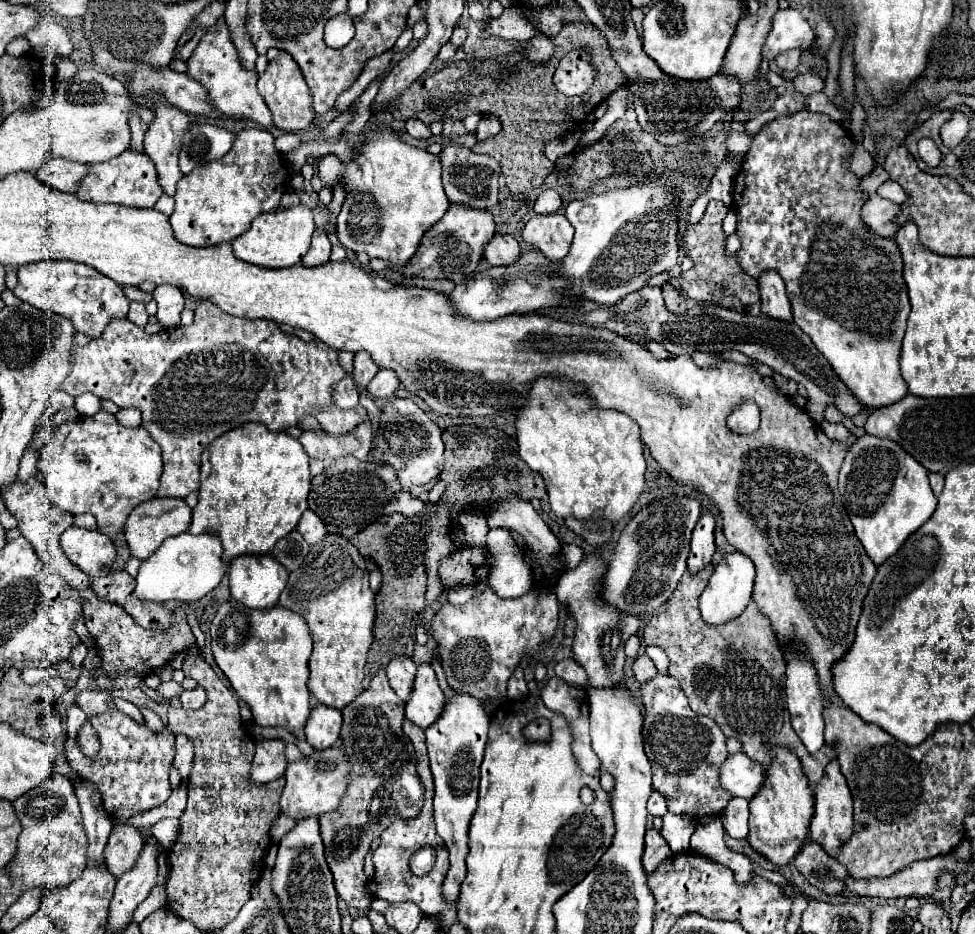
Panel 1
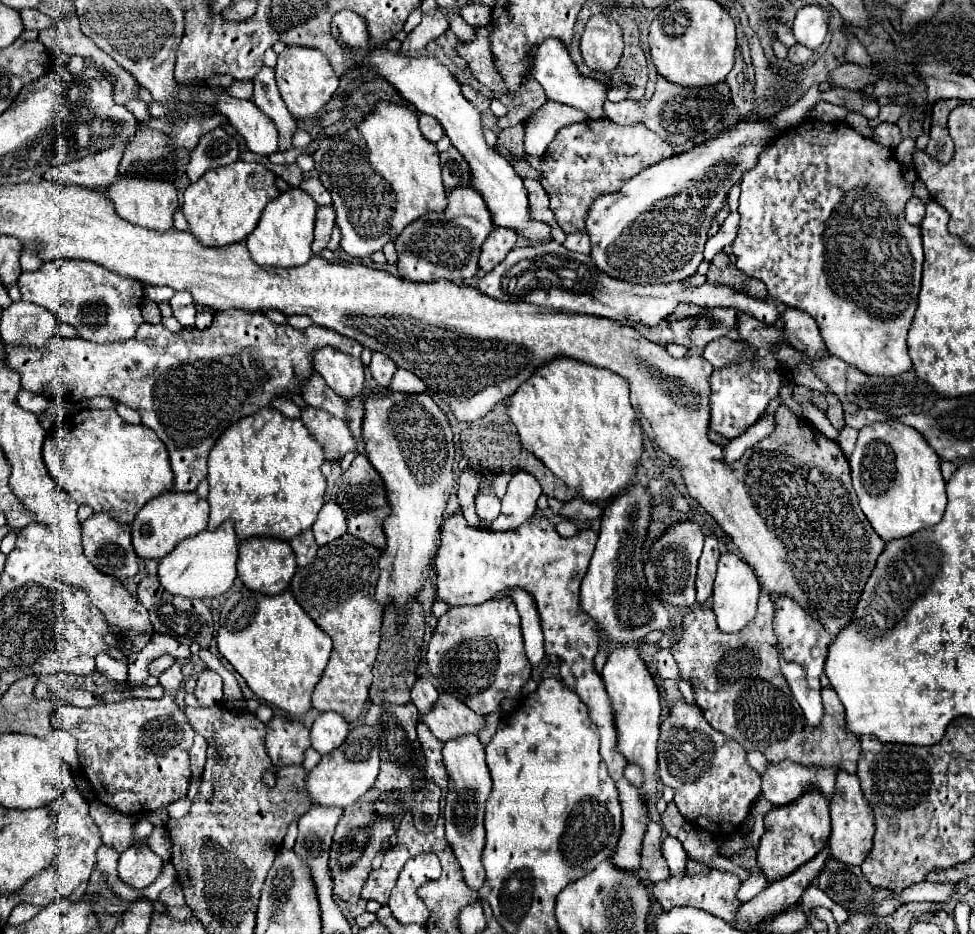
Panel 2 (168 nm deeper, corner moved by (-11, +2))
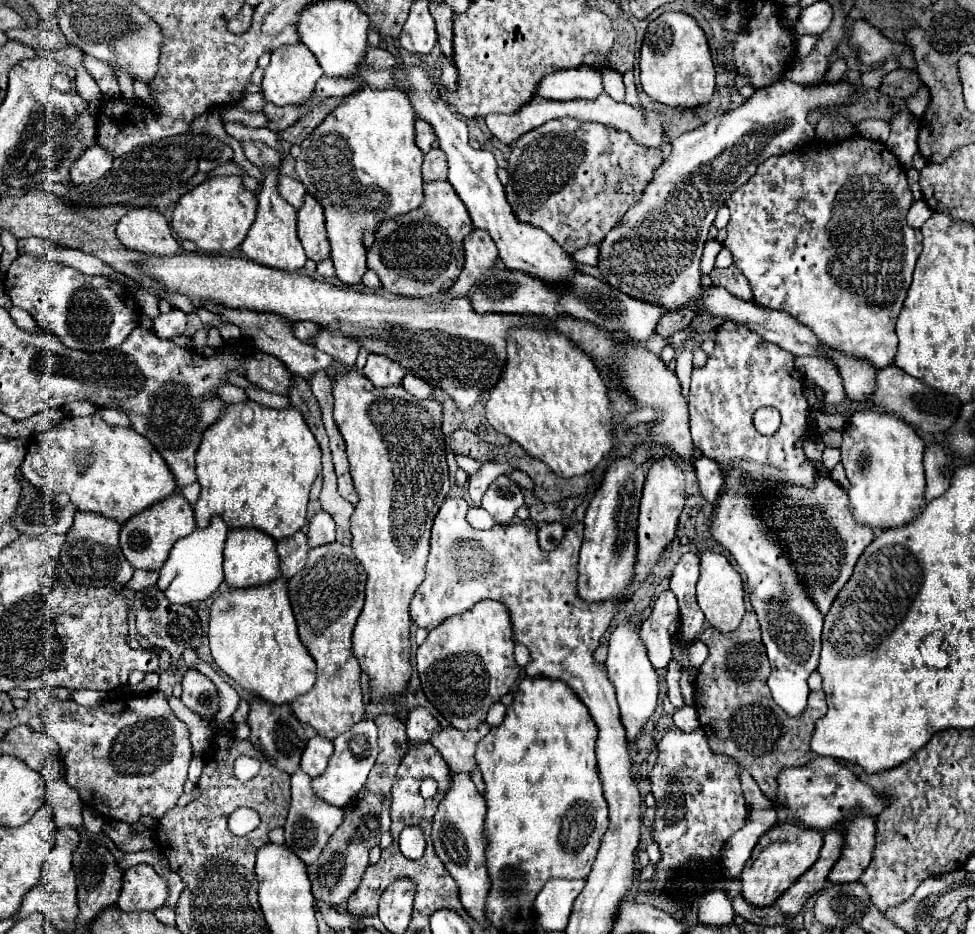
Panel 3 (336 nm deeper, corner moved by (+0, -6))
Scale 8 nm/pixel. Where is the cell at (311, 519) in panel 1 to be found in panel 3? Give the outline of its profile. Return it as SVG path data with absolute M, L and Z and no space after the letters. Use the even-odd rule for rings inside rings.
M318 512L310 524L308 524L308 546L316 548L322 544L332 544L334 542L334 520L328 512Z

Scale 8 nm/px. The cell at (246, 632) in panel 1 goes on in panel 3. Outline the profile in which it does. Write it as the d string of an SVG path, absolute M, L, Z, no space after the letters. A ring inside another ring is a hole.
M278 578L270 584L256 586L256 588L242 588L222 592L210 606L210 628L208 628L210 650L216 666L230 676L242 690L250 692L256 698L264 698L274 706L292 704L294 698L302 696L304 692L312 690L316 680L316 662L306 652L304 644L298 638L296 620L290 608L286 580Z

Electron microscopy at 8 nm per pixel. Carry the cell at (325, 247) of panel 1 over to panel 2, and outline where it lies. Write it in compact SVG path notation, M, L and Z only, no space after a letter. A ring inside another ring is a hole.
M319 206L317 216L315 216L313 254L319 254L327 246L333 226L335 226L335 210L333 210L333 206Z

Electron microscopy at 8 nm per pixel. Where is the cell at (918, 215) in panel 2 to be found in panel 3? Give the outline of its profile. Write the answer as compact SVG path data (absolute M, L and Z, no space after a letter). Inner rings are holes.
M918 200L918 202L914 202L912 208L908 210L906 220L908 220L908 226L920 228L920 226L928 220L928 216L932 216L932 210L928 208L928 204L926 204L924 200Z

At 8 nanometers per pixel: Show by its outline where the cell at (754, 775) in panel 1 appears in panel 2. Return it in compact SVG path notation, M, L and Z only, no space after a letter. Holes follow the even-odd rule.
M783 760L779 764L769 764L761 778L761 792L775 806L791 804L813 788L831 800L835 794L837 772L839 768L803 766L791 760Z

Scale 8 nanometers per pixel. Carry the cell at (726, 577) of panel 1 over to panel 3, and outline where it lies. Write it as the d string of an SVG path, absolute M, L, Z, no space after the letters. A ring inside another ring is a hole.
M704 552L700 556L700 580L696 586L696 596L698 604L710 622L712 628L716 628L722 634L732 632L744 618L744 586L740 574L732 568L728 558L724 554L714 554L714 552Z

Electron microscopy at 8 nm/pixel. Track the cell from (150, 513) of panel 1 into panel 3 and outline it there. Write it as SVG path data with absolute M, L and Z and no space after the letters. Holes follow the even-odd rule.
M172 494L160 502L156 502L154 506L146 508L144 512L132 516L120 530L120 548L124 558L134 566L134 568L142 568L142 570L160 570L162 564L168 558L168 552L172 550L172 546L192 534L196 528L196 520L194 520L194 508L190 506L190 502L182 496L182 494Z

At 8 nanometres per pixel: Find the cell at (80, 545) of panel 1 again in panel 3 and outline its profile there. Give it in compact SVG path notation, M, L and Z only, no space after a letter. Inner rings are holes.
M76 512L74 524L68 530L66 544L62 546L60 552L60 562L76 584L110 586L114 582L126 584L132 578L134 568L122 556L122 550L118 546L118 532L120 532L120 524L110 518L104 518L94 512Z

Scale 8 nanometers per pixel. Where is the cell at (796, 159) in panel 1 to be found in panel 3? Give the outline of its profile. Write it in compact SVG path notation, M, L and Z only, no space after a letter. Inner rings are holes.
M852 136L836 144L812 140L808 142L806 148L798 148L796 152L788 152L784 156L768 158L764 164L760 164L756 174L744 186L740 186L732 196L728 196L726 206L730 208L730 222L726 226L728 238L724 246L732 252L734 266L738 266L740 272L748 278L756 304L768 306L772 310L788 312L794 320L808 326L814 332L814 336L820 340L820 344L824 344L824 348L836 348L836 352L844 352L846 356L868 360L876 370L880 370L894 362L894 356L898 350L898 338L896 338L894 326L902 312L906 292L912 282L916 258L922 252L922 234L906 224L906 212L912 206L912 202L914 200L912 200L910 186L906 182L904 168L882 142L874 142L862 136Z

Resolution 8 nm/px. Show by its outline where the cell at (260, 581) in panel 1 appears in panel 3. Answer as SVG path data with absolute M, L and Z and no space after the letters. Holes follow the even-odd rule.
M230 530L224 548L224 576L232 588L264 586L280 578L280 560L276 556L276 542L260 530Z

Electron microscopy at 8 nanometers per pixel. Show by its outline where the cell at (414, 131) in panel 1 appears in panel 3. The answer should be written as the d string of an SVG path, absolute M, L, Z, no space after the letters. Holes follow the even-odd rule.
M416 120L416 146L422 152L428 152L432 148L432 142L436 140L432 128L424 120Z

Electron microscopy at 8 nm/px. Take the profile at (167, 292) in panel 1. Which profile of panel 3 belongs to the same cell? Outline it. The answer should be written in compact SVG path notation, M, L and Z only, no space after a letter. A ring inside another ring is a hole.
M172 308L154 320L154 332L160 338L172 338L186 330L186 314L180 308Z

